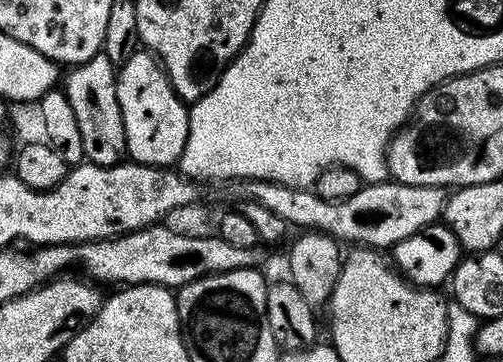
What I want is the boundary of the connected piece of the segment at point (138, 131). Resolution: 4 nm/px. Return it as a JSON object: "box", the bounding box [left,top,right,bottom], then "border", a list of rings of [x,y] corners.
{"box":[115,50,191,165],"border":[[[137,50],[129,62],[118,65],[115,85],[125,122],[127,156],[136,164],[174,165],[185,150],[191,117],[188,105],[175,93],[162,64],[150,51]]]}

